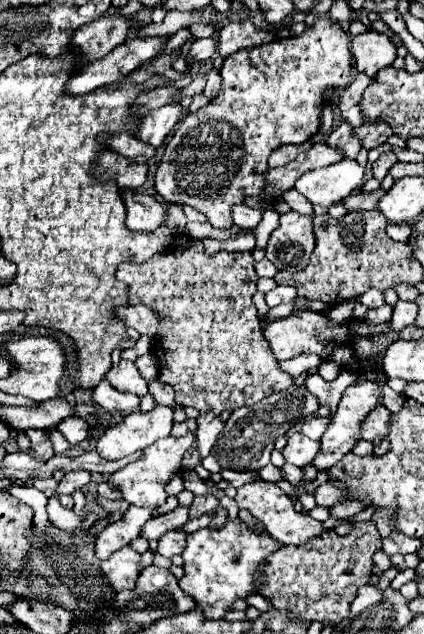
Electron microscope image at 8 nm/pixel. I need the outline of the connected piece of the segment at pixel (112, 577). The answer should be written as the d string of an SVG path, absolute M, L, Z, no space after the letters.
M123 547L101 563L101 571L115 591L135 589L135 581L139 575L139 561L141 555L137 551L133 551L131 547Z

